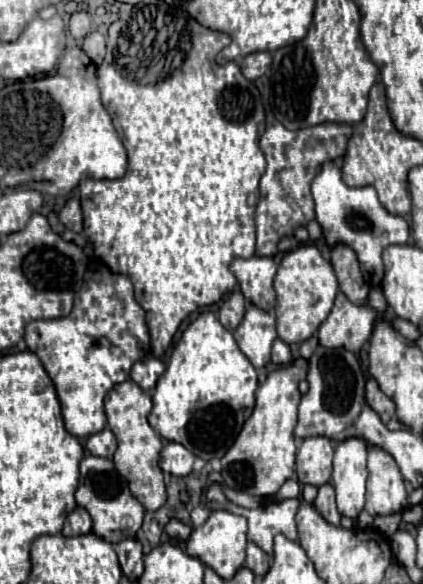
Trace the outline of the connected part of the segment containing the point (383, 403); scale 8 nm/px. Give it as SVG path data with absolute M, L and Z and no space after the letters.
M368 379L368 381L366 381L366 401L368 401L368 405L380 415L380 419L382 419L384 423L388 423L388 421L396 415L396 405L392 403L392 399L388 399L388 397L380 391L376 379Z

